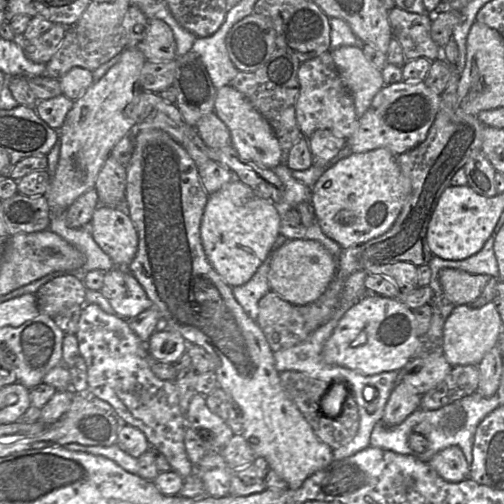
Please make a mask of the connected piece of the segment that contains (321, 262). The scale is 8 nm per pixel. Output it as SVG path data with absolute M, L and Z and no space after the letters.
M289 240L274 252L268 281L270 290L292 305L316 301L327 289L337 271L337 260L314 240Z

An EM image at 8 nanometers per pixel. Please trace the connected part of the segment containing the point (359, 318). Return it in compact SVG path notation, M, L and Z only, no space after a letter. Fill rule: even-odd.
M367 293L353 305L339 320L336 328L324 344L323 360L330 365L348 368L364 375L375 375L389 371L400 371L411 359L418 346L416 335L416 320L411 309L398 299L386 298L374 293ZM365 332L367 340L358 347L352 348L350 343L361 333Z

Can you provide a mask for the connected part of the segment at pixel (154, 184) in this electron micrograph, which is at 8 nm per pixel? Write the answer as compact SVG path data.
M143 128L135 131L134 151L129 163L126 165L126 172L126 212L135 226L139 238L137 253L127 270L144 288L147 296L153 302L153 305L158 308L161 317L166 319L167 329L180 333L187 342L188 346L201 346L213 357L216 364L215 373L217 375L218 386L232 396L242 411L242 436L248 442L256 456L266 459L269 464L269 469L274 470L284 481L287 482L288 488L298 489L309 476L327 467L334 461L332 453L333 450L316 437L310 425L306 422L294 402L285 392L280 382L279 372L275 369L273 355L274 352L271 350L264 333L259 325L246 314L246 312L235 299L232 292L232 287L229 286L216 272L206 256L204 247L202 245L200 226L209 195L202 185L198 166L190 157L182 144L176 142L167 132L156 128Z

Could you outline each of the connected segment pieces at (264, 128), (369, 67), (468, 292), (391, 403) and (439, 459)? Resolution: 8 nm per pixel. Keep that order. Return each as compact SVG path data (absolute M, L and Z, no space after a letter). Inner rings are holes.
M232 85L218 89L214 111L229 128L231 143L243 159L269 169L281 164L281 148L273 128L239 90Z
M341 46L330 52L343 83L353 96L355 110L360 117L385 85L382 71L368 61L361 48Z
M452 268L439 272L443 293L455 306L470 305L481 295L490 279L488 275L470 274Z
M397 382L385 405L381 421L390 427L402 423L420 408L421 396L410 392L402 382Z
M449 446L432 456L429 466L445 481L461 482L469 477L470 467L458 446Z

